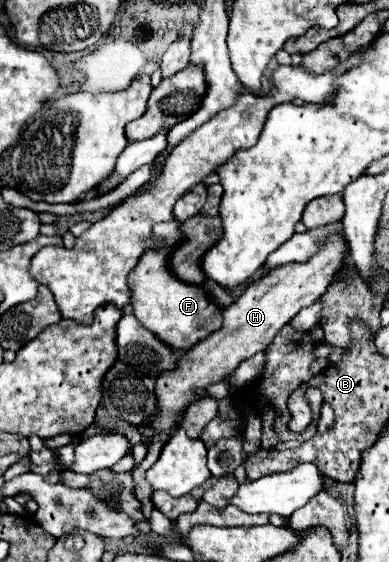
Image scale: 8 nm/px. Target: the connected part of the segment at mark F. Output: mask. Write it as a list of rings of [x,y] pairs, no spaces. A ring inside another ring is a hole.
[[[180,220],[172,222],[160,222],[154,224],[152,236],[156,240],[164,242],[164,248],[148,248],[144,256],[140,256],[140,264],[132,270],[132,296],[130,306],[132,314],[140,320],[144,328],[158,334],[168,346],[174,350],[188,350],[196,346],[200,340],[208,338],[210,332],[216,332],[222,326],[222,308],[212,302],[208,292],[202,286],[196,284],[184,284],[182,280],[176,280],[172,272],[168,272],[168,252],[184,240],[184,234],[180,232]]]

